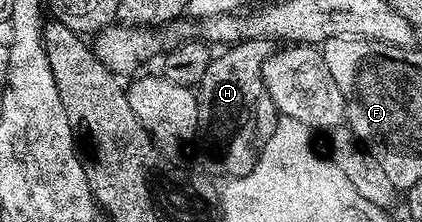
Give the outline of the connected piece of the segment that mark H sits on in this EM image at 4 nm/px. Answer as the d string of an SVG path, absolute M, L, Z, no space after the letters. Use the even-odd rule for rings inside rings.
M264 37L239 41L221 52L211 60L204 79L196 86L198 132L210 164L209 172L219 173L222 179L233 179L252 171L263 147L272 139L272 131L276 131L280 114L262 82L262 65L270 58L271 42Z

